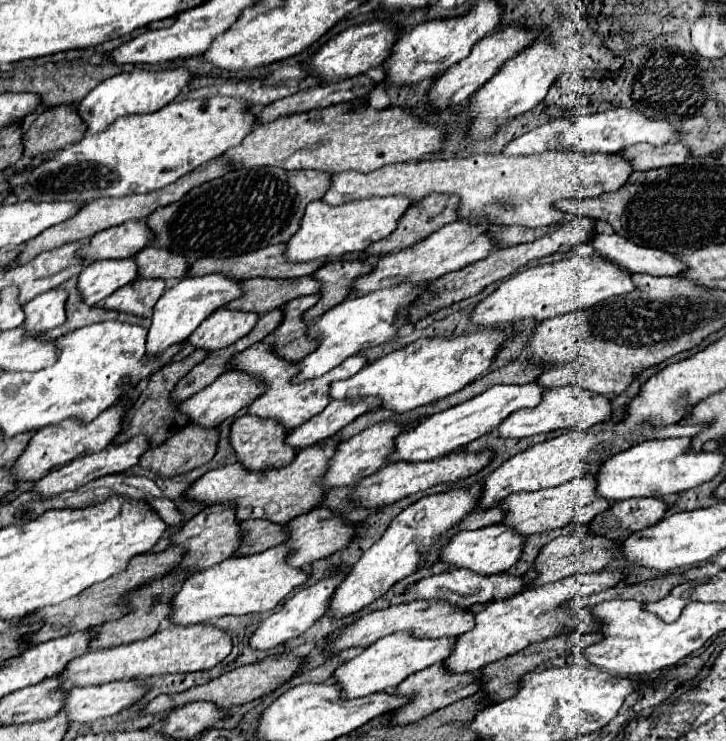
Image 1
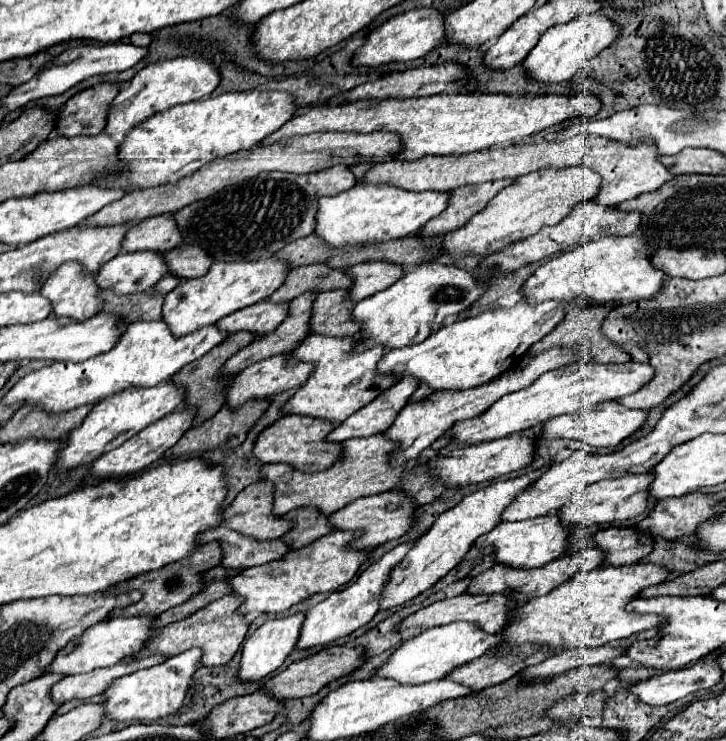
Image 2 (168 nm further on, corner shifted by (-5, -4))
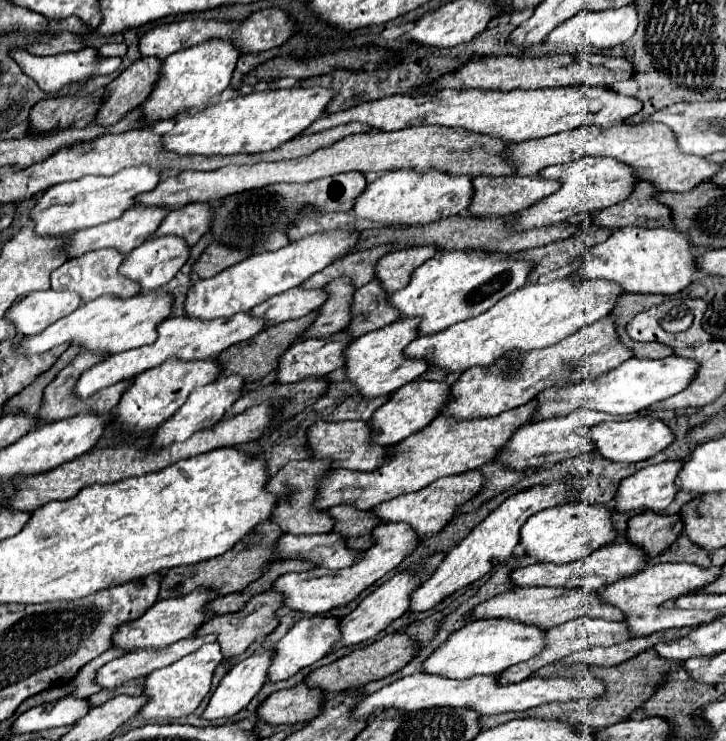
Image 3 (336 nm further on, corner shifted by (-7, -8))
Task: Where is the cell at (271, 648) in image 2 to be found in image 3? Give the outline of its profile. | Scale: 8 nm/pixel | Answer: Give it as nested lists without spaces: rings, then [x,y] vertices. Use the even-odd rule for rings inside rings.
[[[265,651],[263,655],[253,655],[241,663],[237,663],[215,689],[209,705],[205,707],[201,719],[215,721],[237,715],[241,709],[249,705],[249,701],[259,693],[265,683],[265,675],[269,669],[269,661],[273,651]]]

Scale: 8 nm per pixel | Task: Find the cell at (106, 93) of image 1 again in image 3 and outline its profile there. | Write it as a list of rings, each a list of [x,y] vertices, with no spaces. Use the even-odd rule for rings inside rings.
[[[207,39],[195,47],[187,47],[179,53],[173,53],[163,61],[159,81],[149,95],[149,99],[141,105],[145,111],[143,117],[149,123],[175,119],[181,113],[187,113],[195,107],[205,107],[213,103],[227,87],[235,69],[241,51],[229,39]]]

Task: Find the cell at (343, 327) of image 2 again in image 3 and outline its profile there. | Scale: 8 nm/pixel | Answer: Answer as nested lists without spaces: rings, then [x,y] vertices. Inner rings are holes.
[[[377,279],[355,291],[355,299],[351,305],[353,319],[347,327],[351,337],[361,337],[363,333],[381,329],[399,319],[397,309],[393,309],[393,305],[385,305],[385,297],[387,293]]]

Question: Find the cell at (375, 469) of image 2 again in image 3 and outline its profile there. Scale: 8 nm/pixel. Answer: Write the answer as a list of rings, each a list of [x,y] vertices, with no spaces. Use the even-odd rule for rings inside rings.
[[[533,403],[521,405],[517,409],[505,411],[497,417],[477,417],[477,419],[453,419],[449,415],[439,415],[431,425],[427,425],[421,433],[409,435],[405,441],[393,445],[391,457],[385,465],[373,473],[335,469],[323,481],[317,495],[317,509],[331,509],[335,505],[355,505],[359,509],[373,509],[383,501],[395,499],[403,493],[419,491],[431,485],[435,479],[447,475],[459,475],[469,469],[477,469],[489,461],[493,461],[503,447],[509,443],[513,433],[529,423],[533,417]]]

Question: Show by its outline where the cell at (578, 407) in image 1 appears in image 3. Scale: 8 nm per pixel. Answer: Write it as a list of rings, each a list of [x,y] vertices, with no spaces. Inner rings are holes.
[[[635,417],[635,419],[627,419],[627,421],[601,423],[595,429],[591,429],[591,437],[593,437],[595,445],[597,445],[597,451],[605,459],[609,459],[609,461],[623,461],[623,463],[647,461],[653,455],[657,455],[663,449],[667,449],[675,441],[675,435],[669,429],[669,425],[665,425],[663,421],[653,419],[653,417]]]

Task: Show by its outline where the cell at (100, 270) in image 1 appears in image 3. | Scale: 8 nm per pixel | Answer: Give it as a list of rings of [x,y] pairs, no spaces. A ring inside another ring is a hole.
[[[163,235],[133,249],[125,257],[125,265],[121,265],[119,271],[125,277],[141,283],[143,293],[147,293],[167,285],[189,261],[189,257],[191,247],[185,245],[185,239]]]

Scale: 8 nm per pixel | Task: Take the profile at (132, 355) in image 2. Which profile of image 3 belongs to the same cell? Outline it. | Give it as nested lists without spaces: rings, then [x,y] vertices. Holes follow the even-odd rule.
[[[237,313],[233,317],[217,317],[217,319],[195,319],[195,317],[169,317],[167,321],[163,321],[159,325],[159,337],[155,343],[151,345],[143,345],[137,349],[129,349],[117,355],[109,355],[103,363],[95,365],[93,369],[85,371],[77,385],[75,385],[75,393],[79,397],[89,397],[95,391],[115,385],[119,381],[131,379],[151,367],[161,365],[163,361],[171,359],[171,357],[179,357],[179,359],[207,359],[207,357],[217,357],[221,351],[225,351],[227,347],[241,343],[245,339],[251,339],[253,335],[261,333],[261,329],[267,329],[267,321],[261,321],[261,317],[249,317],[249,313]]]

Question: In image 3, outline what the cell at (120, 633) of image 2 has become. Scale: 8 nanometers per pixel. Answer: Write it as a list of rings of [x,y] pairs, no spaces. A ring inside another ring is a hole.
[[[201,587],[201,589],[195,589],[193,593],[177,599],[163,599],[163,601],[157,601],[153,607],[149,607],[145,611],[143,617],[131,621],[131,623],[125,623],[119,627],[119,631],[115,633],[113,637],[113,645],[115,647],[121,647],[121,649],[129,649],[129,651],[135,651],[135,649],[145,649],[145,647],[165,647],[165,645],[171,645],[179,639],[185,639],[189,635],[195,635],[195,619],[199,619],[201,623],[205,619],[209,619],[209,613],[207,613],[207,605],[211,601],[215,601],[219,597],[219,593],[215,589],[209,589],[209,587]]]

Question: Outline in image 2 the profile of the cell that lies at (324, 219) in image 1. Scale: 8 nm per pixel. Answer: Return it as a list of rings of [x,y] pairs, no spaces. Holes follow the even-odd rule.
[[[355,185],[353,189],[319,199],[319,211],[317,211],[317,225],[315,235],[325,241],[331,247],[347,247],[347,245],[377,245],[383,241],[393,241],[399,237],[407,237],[411,233],[417,233],[429,219],[437,217],[449,201],[449,193],[441,191],[403,191],[393,185]]]

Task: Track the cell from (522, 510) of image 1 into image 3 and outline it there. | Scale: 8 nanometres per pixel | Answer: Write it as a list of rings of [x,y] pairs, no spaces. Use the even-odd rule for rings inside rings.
[[[669,459],[637,471],[635,475],[621,481],[615,495],[619,511],[651,509],[665,511],[677,495],[677,473],[681,471],[681,459]]]

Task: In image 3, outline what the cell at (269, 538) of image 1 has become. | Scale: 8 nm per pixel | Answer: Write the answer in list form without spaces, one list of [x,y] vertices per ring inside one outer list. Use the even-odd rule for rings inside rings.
[[[353,505],[331,507],[329,513],[335,519],[335,527],[353,549],[367,549],[373,545],[373,529],[381,525],[381,519],[373,511],[361,511]]]

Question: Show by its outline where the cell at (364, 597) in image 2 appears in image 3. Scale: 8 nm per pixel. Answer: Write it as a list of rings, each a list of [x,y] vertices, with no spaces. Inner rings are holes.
[[[305,617],[305,619],[299,619],[287,631],[287,635],[275,643],[273,659],[271,659],[265,683],[285,681],[285,679],[293,677],[297,671],[313,665],[315,661],[319,661],[331,649],[331,645],[337,641],[337,637],[341,637],[339,619],[331,619],[331,617]]]

